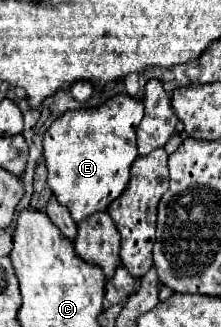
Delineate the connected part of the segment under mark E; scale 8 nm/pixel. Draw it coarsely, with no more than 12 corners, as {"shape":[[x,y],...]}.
{"shape":[[117,95],[47,129],[47,183],[75,223],[131,179],[143,103]]}

